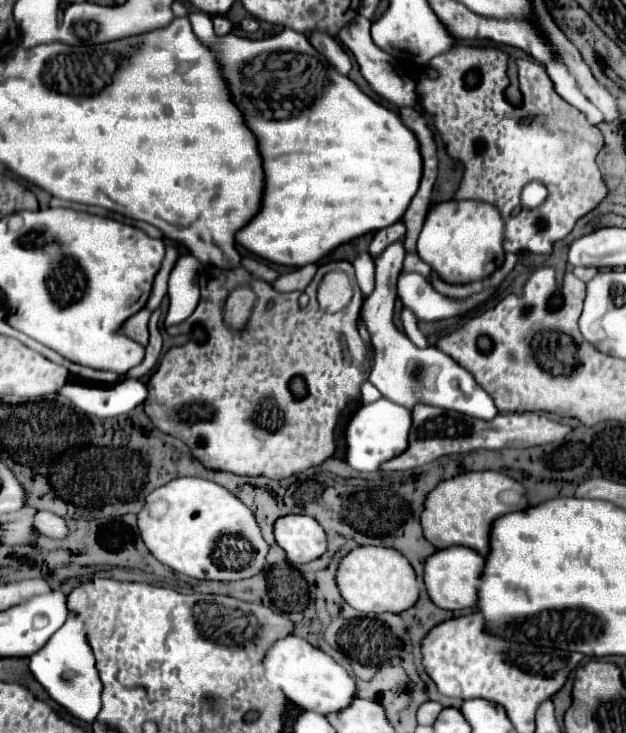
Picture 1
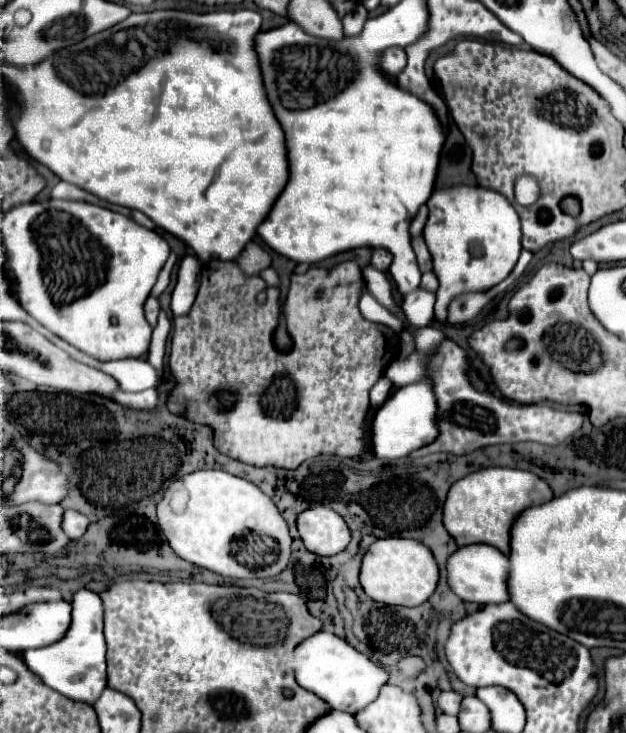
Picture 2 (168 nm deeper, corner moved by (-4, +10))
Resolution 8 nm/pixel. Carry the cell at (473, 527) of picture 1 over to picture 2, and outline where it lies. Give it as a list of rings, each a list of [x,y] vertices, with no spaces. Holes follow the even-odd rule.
[[[486,467],[452,483],[444,501],[442,521],[458,547],[472,543],[486,543],[508,555],[510,527],[516,515],[534,503],[550,499],[552,491],[548,483],[538,475],[510,467]]]

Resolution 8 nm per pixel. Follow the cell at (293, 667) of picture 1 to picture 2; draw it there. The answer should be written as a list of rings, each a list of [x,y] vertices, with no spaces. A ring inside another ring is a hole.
[[[318,631],[298,643],[292,651],[290,665],[294,679],[300,687],[324,699],[330,709],[346,713],[356,713],[358,709],[364,709],[364,705],[372,703],[378,697],[380,687],[388,681],[388,669],[358,653],[342,637],[336,637],[334,633],[326,631]]]

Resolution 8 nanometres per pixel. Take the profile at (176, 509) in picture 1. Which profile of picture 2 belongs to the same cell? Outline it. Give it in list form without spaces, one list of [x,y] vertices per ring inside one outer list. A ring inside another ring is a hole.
[[[202,469],[172,479],[156,507],[158,525],[174,553],[224,577],[278,575],[290,561],[288,525],[276,505],[254,483],[226,471]]]

